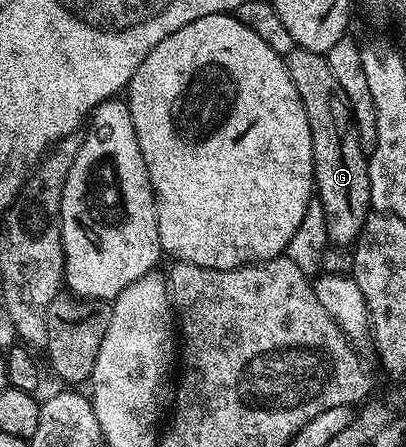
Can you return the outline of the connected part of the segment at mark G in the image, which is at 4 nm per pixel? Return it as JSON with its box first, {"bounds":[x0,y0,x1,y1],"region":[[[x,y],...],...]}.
{"bounds":[284,46,371,248],"region":[[[294,46],[284,60],[291,81],[295,81],[295,89],[299,89],[311,125],[315,198],[323,205],[323,217],[327,217],[330,244],[348,248],[356,244],[371,214],[369,160],[353,124],[353,110],[349,108],[347,93],[343,93],[339,81],[335,81],[335,73],[331,73],[329,60],[322,52]]]}

